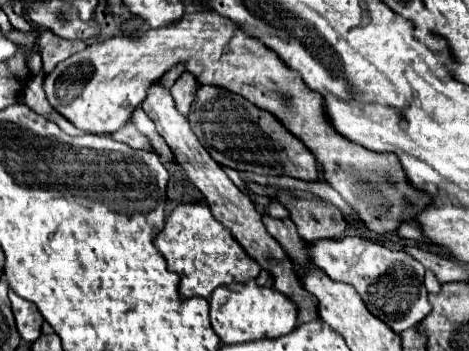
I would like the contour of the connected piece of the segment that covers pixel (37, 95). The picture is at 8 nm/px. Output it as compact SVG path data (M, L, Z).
M43 73L35 75L27 85L25 85L25 105L29 105L31 109L35 109L35 113L51 119L53 123L57 123L65 133L69 135L81 135L85 131L79 131L73 127L73 123L69 123L61 113L57 113L49 103L47 103L47 97L45 97L45 91L43 91Z

